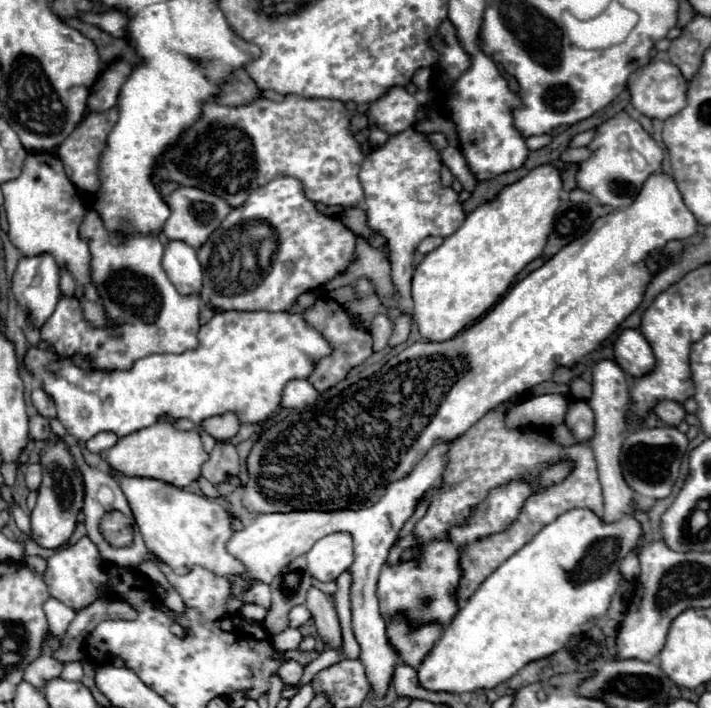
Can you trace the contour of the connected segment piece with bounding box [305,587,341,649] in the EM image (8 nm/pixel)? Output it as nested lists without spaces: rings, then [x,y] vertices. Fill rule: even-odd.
[[[311,587],[307,591],[305,605],[315,619],[315,625],[317,625],[317,631],[323,643],[329,647],[341,649],[341,627],[339,627],[339,619],[337,619],[333,601],[317,587]]]

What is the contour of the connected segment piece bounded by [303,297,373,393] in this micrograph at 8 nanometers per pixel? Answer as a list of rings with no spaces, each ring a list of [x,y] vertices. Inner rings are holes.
[[[319,297],[309,309],[303,311],[303,319],[305,319],[305,323],[309,327],[317,329],[329,341],[329,345],[333,349],[333,353],[329,357],[323,357],[321,361],[317,361],[317,365],[313,367],[313,373],[307,379],[319,393],[323,393],[329,387],[337,385],[339,381],[343,381],[349,375],[351,369],[363,365],[371,357],[371,353],[373,353],[373,349],[371,349],[373,347],[371,333],[367,329],[359,327],[353,321],[353,317],[337,301],[333,301],[333,299],[321,299]]]

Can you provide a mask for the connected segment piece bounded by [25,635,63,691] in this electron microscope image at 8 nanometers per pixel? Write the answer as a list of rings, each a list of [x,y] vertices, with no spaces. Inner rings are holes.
[[[49,635],[49,639],[45,641],[45,647],[43,647],[43,655],[41,655],[39,659],[35,659],[33,663],[29,663],[27,669],[25,669],[25,681],[31,683],[37,691],[43,691],[45,685],[47,685],[51,679],[59,677],[59,673],[61,673],[61,669],[63,669],[63,663],[59,663],[59,661],[55,661],[55,659],[51,657],[51,653],[53,653],[59,645],[61,645],[61,639]]]

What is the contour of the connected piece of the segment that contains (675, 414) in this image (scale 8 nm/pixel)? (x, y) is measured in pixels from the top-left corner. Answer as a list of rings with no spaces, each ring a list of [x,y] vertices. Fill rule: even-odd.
[[[657,401],[655,407],[653,407],[655,415],[665,421],[667,425],[679,425],[683,419],[685,419],[685,409],[681,403],[675,403],[675,401]]]

